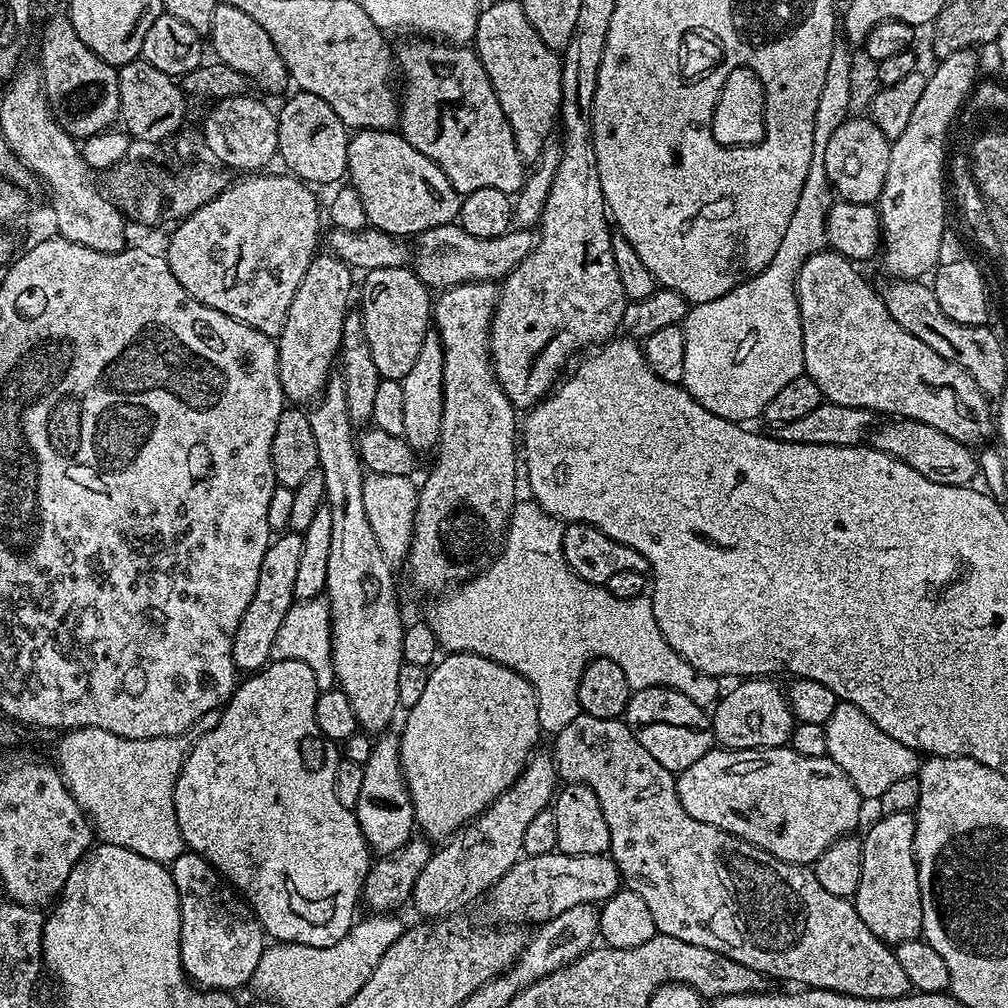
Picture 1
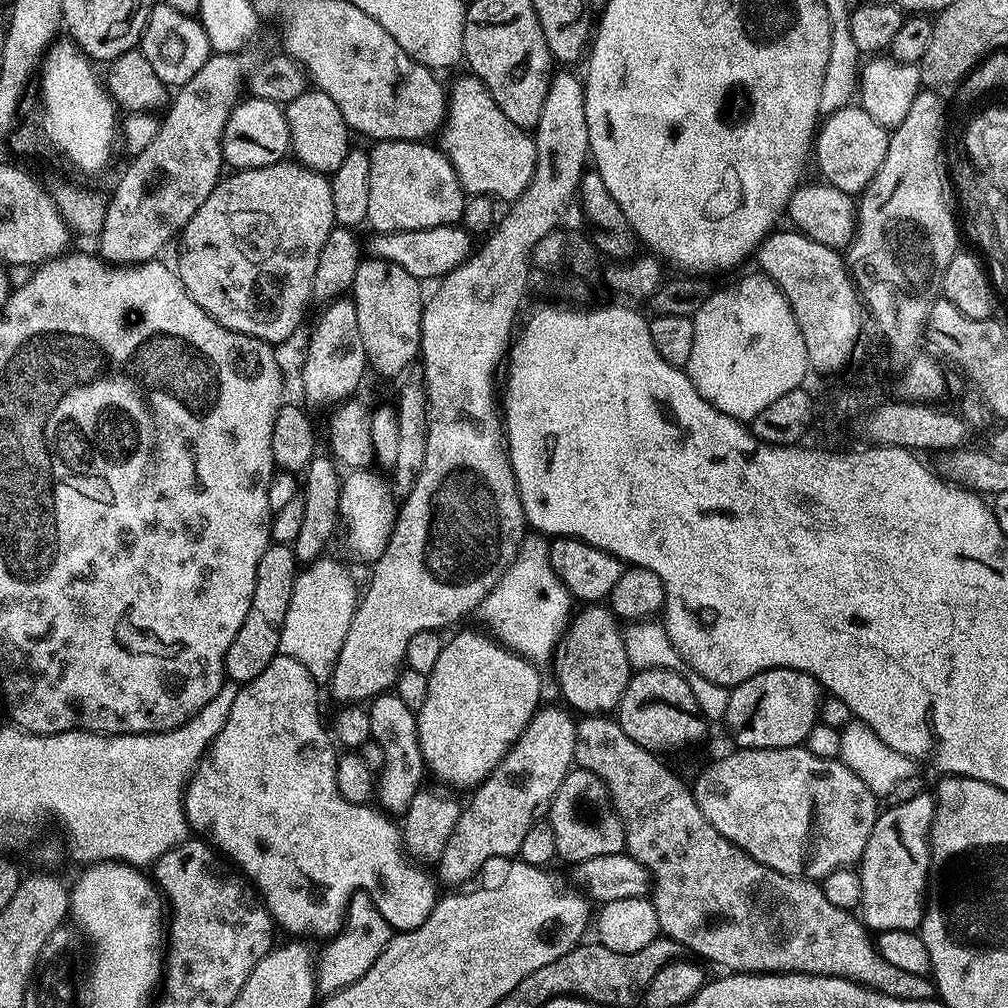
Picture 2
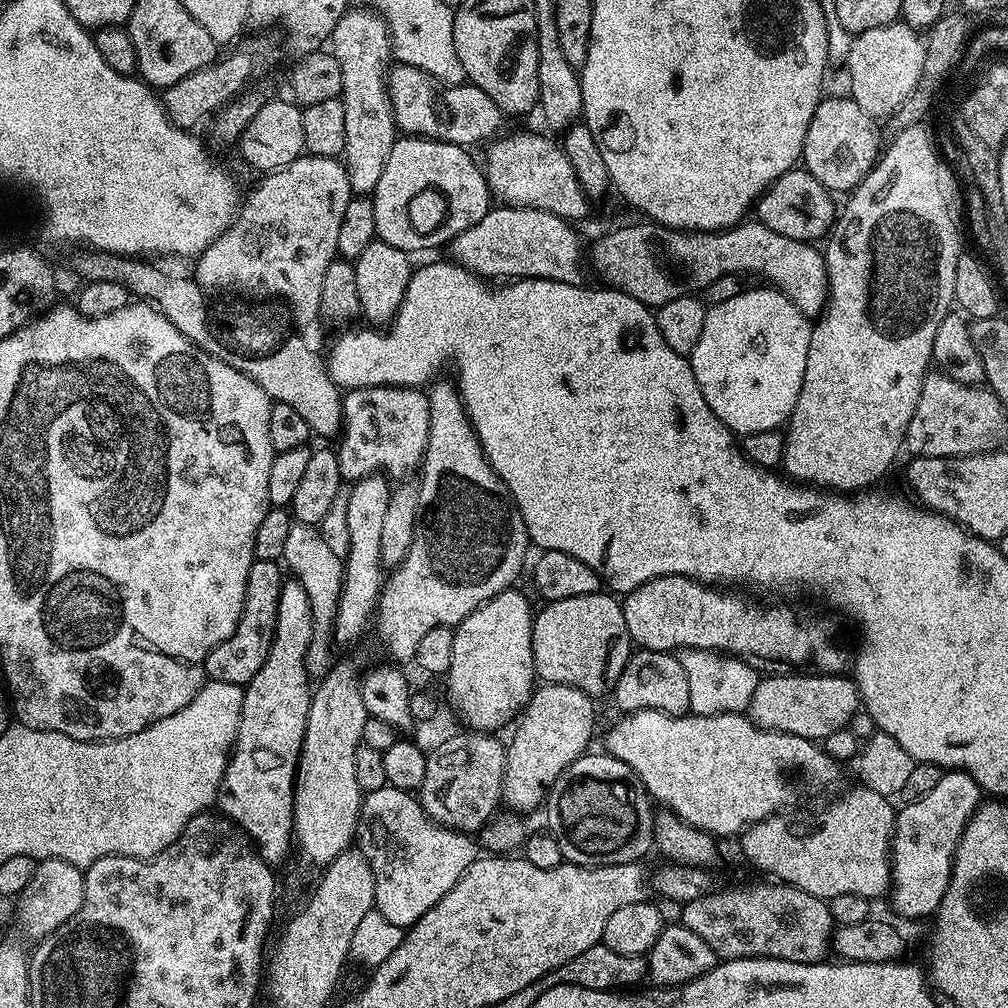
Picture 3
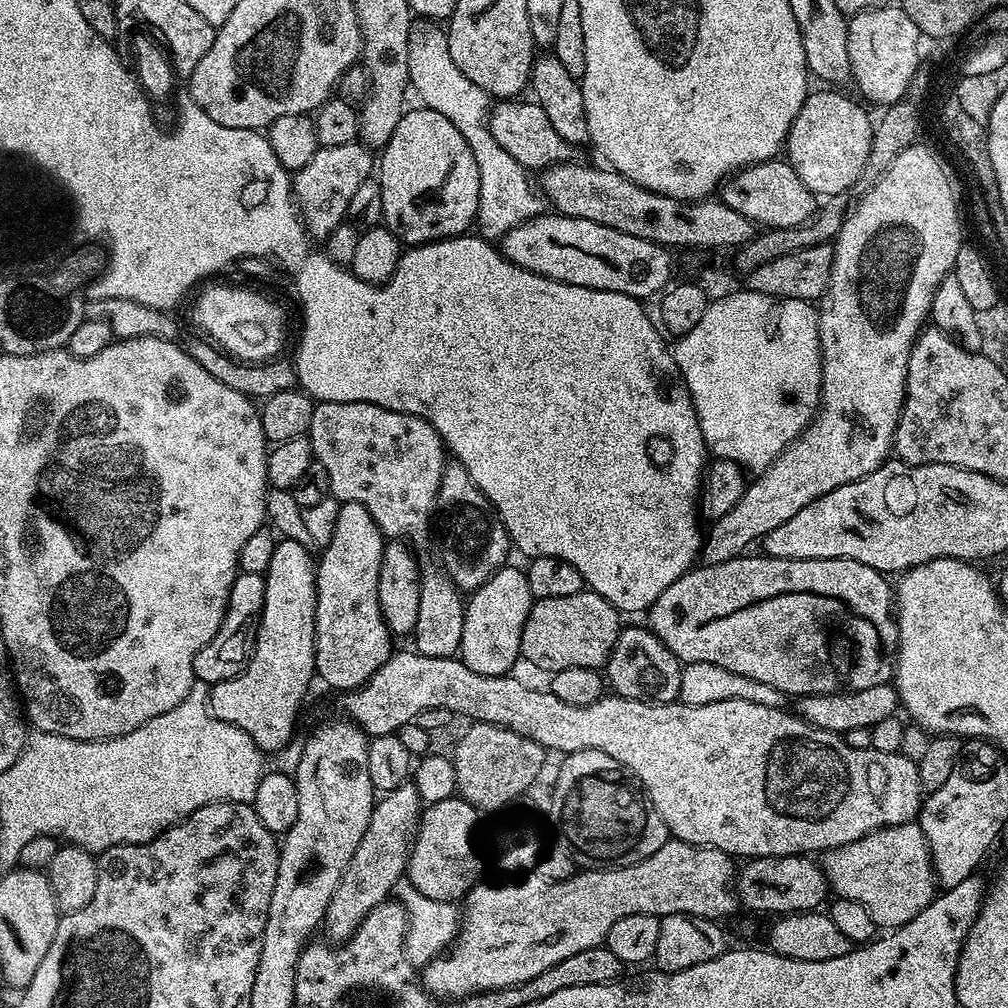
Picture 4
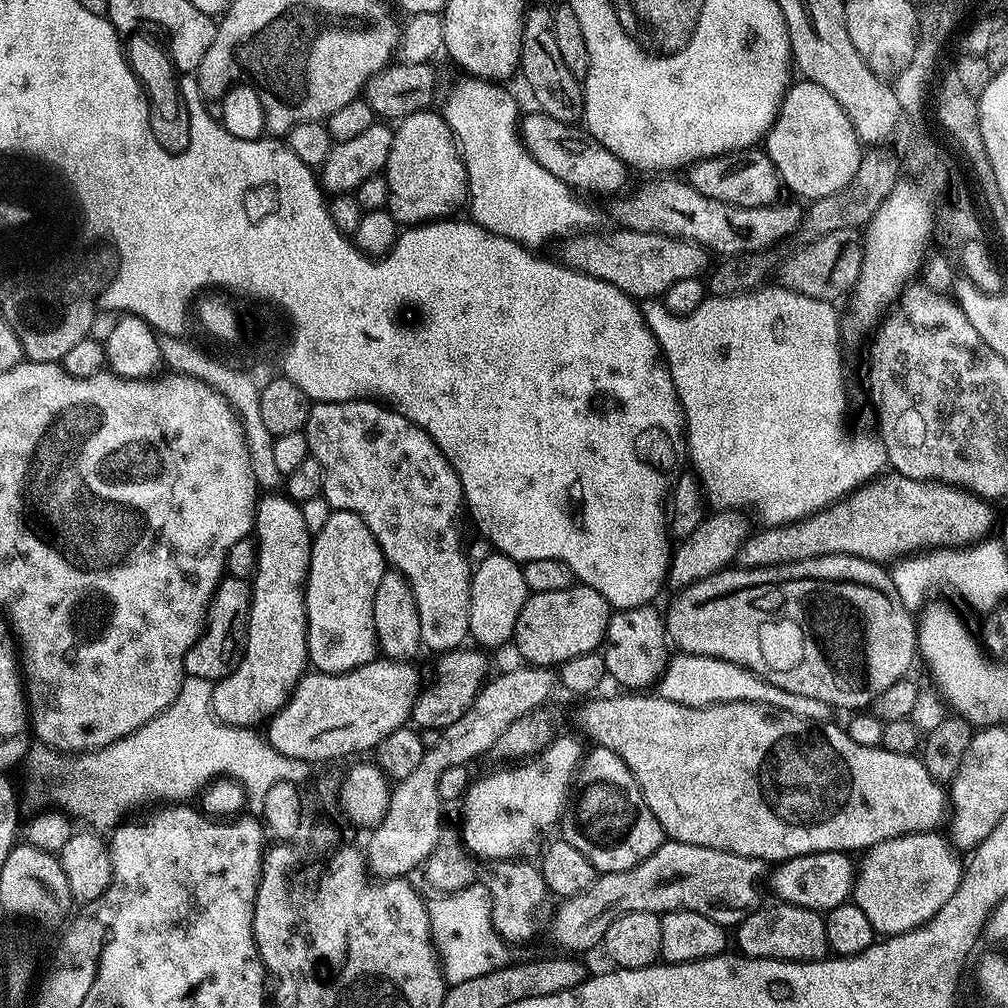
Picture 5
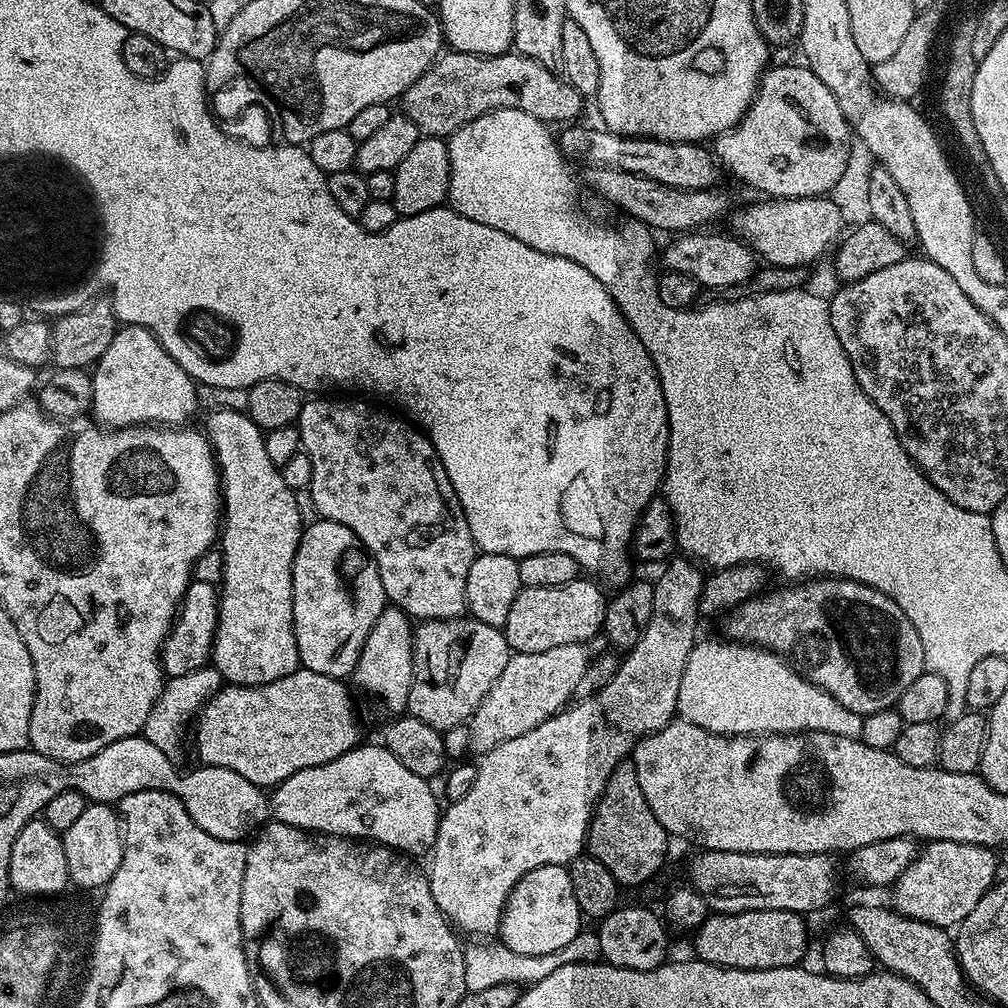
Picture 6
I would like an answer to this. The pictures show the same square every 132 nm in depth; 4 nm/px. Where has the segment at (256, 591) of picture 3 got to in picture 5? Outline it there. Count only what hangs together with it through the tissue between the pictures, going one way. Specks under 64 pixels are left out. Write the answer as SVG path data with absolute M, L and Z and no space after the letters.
M225 575L212 594L208 604L208 614L204 618L204 631L186 650L184 655L184 675L206 678L210 681L224 680L236 669L244 638L248 634L248 614L252 605L252 589L249 581Z

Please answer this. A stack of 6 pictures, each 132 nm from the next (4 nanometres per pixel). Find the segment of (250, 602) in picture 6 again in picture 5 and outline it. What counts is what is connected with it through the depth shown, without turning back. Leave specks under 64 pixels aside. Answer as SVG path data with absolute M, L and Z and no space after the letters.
M264 494L256 501L256 573L250 581L252 605L248 614L248 634L236 669L224 680L212 685L212 713L229 726L256 726L259 720L270 718L292 695L292 689L305 675L308 663L308 619L304 605L304 583L312 553L313 533L306 530L302 510L295 500L284 494Z

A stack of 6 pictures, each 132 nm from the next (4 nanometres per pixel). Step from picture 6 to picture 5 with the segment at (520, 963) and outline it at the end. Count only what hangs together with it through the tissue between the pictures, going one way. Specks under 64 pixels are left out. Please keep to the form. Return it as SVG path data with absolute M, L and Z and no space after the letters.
M473 882L455 892L432 888L424 896L428 917L444 979L449 985L467 982L470 978L482 978L510 962L509 945L495 932L491 922L491 894L484 882Z

